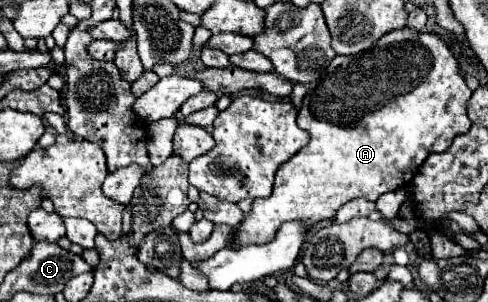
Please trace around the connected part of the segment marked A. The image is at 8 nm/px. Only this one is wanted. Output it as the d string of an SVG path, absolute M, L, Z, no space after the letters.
M401 28L385 34L373 48L361 54L335 56L325 74L307 86L299 110L297 124L309 132L309 144L277 170L273 194L253 202L253 210L245 214L245 220L239 224L233 246L269 242L285 222L303 220L307 226L313 226L321 220L331 220L337 210L353 198L375 202L385 192L409 186L413 172L417 172L417 166L421 166L429 154L445 152L453 138L469 128L469 98L471 90L465 84L459 62L449 46L433 32Z

